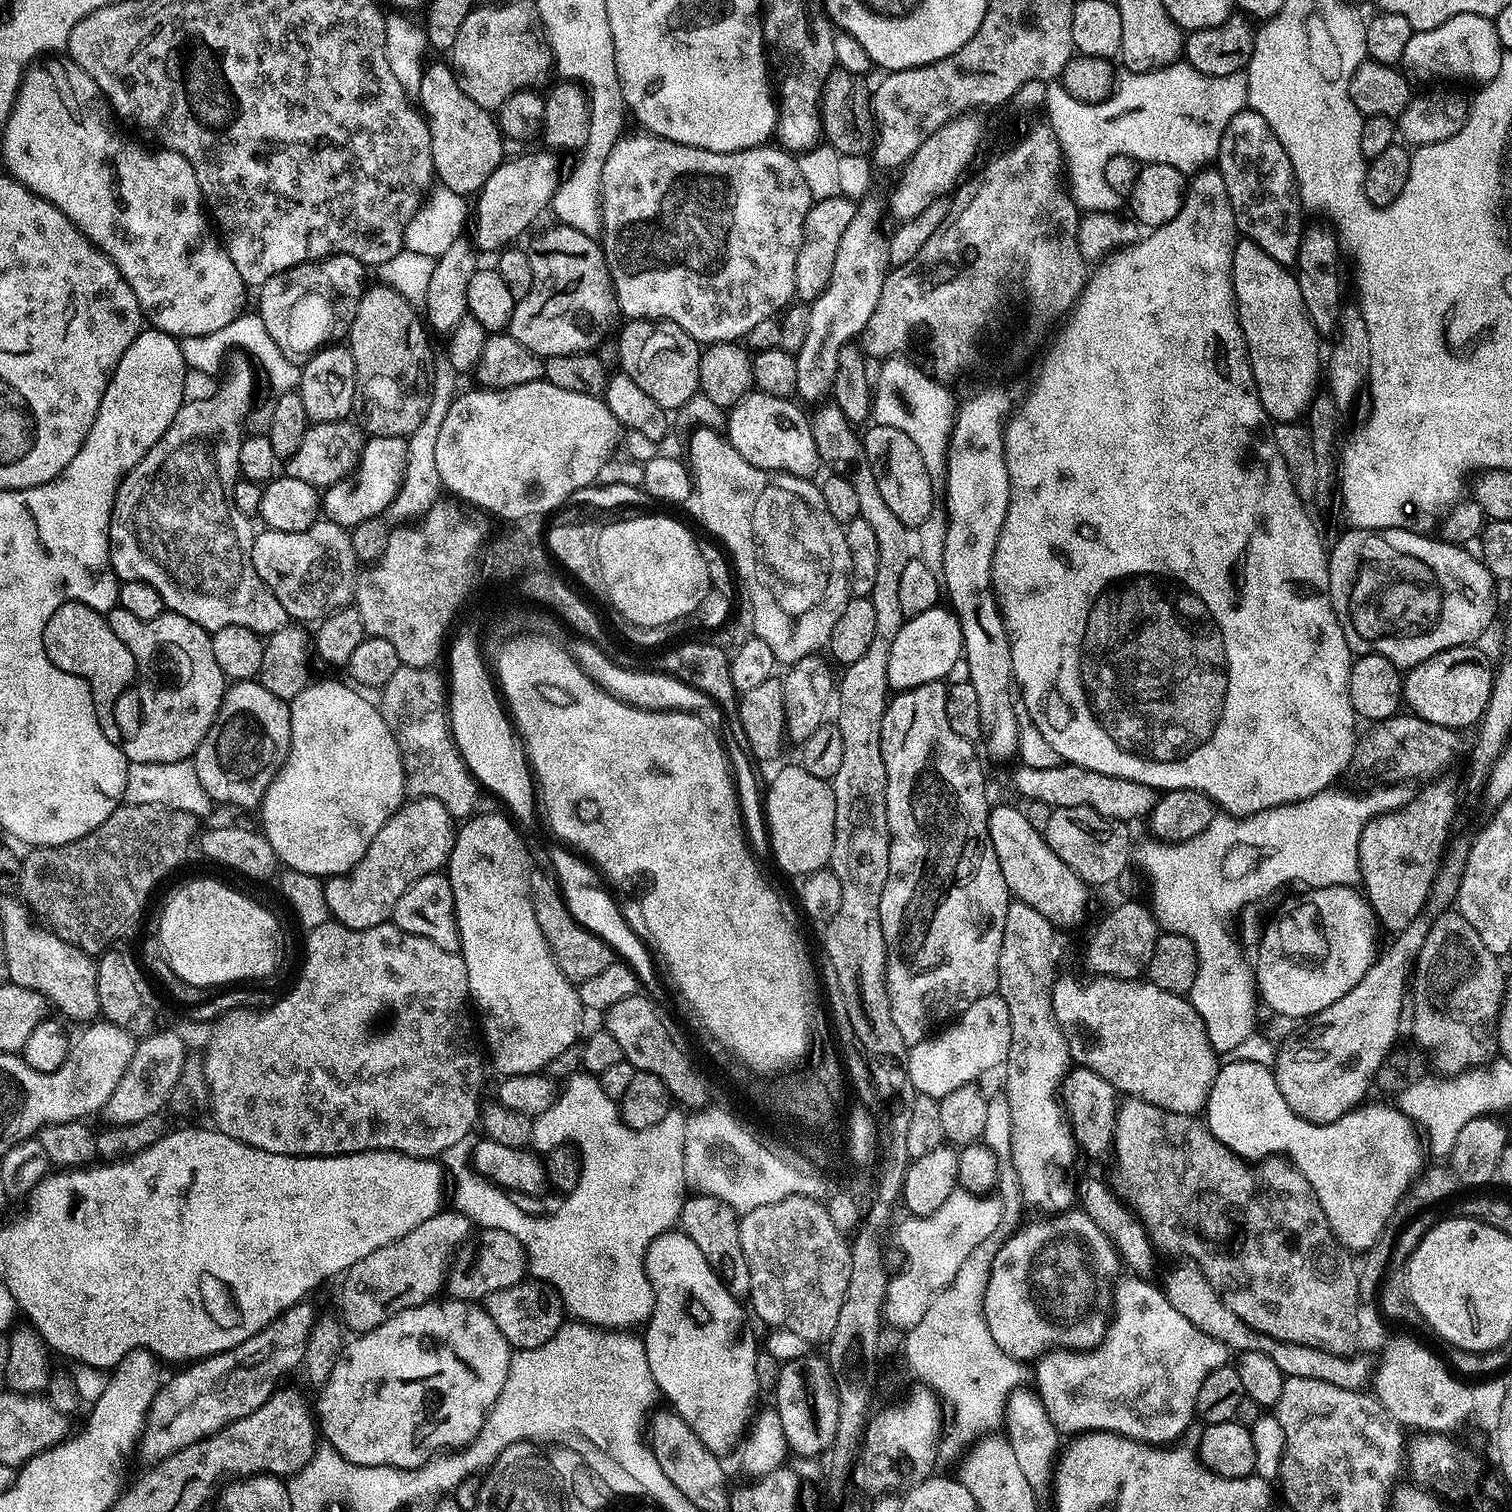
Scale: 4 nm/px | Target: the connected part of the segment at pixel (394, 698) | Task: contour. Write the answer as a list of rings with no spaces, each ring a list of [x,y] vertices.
[[[403,666],[394,670],[390,682],[379,689],[378,707],[400,748],[407,795],[412,798],[429,796],[442,802],[453,818],[468,818],[477,811],[476,803],[480,800],[482,788],[466,766],[456,739],[452,737],[450,696],[446,691],[445,677],[440,677],[436,671],[435,667]]]

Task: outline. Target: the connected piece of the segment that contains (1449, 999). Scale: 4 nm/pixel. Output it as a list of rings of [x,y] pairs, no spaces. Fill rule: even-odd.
[[[1458,910],[1444,912],[1435,917],[1426,942],[1422,942],[1420,953],[1415,959],[1410,980],[1410,991],[1414,996],[1415,1013],[1411,1039],[1436,1063],[1435,1071],[1440,1074],[1455,1074],[1471,1067],[1487,1063],[1497,1055],[1496,1017],[1500,1015],[1500,1003],[1504,1000],[1506,977],[1500,969],[1501,957],[1480,944],[1474,926],[1462,918]]]

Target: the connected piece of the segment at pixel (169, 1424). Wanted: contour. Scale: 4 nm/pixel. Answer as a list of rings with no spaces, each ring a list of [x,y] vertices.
[[[308,1302],[295,1304],[258,1334],[246,1338],[246,1342],[220,1352],[217,1356],[206,1356],[203,1360],[189,1363],[181,1367],[184,1369],[177,1376],[170,1377],[165,1384],[163,1381],[157,1387],[156,1396],[148,1408],[148,1417],[144,1420],[144,1431],[138,1439],[138,1450],[140,1448],[140,1456],[145,1460],[145,1465],[159,1464],[161,1460],[170,1458],[170,1454],[222,1431],[227,1424],[233,1424],[238,1418],[254,1414],[254,1410],[258,1410],[258,1406],[265,1404],[272,1397],[272,1393],[281,1387],[280,1379],[287,1372],[292,1372],[295,1368],[297,1371],[303,1365],[306,1342],[310,1338],[310,1330],[317,1315],[317,1309],[312,1309]]]

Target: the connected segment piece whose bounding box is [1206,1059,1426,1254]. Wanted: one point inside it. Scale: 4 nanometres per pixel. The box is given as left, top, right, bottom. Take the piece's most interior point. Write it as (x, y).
(1360, 1166)

